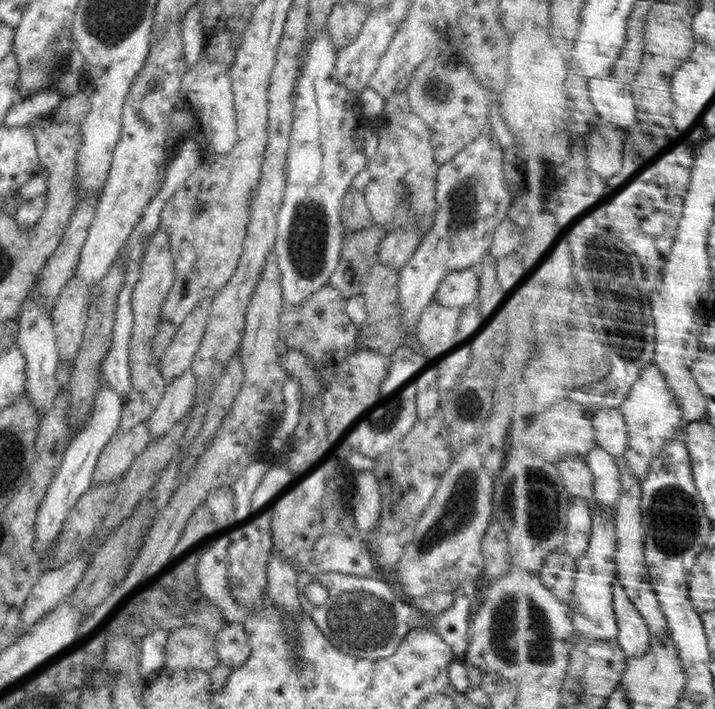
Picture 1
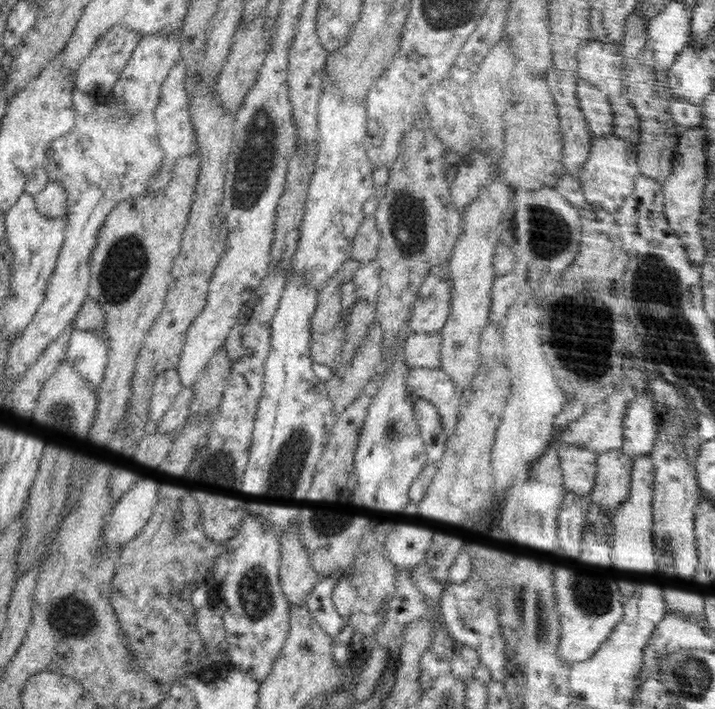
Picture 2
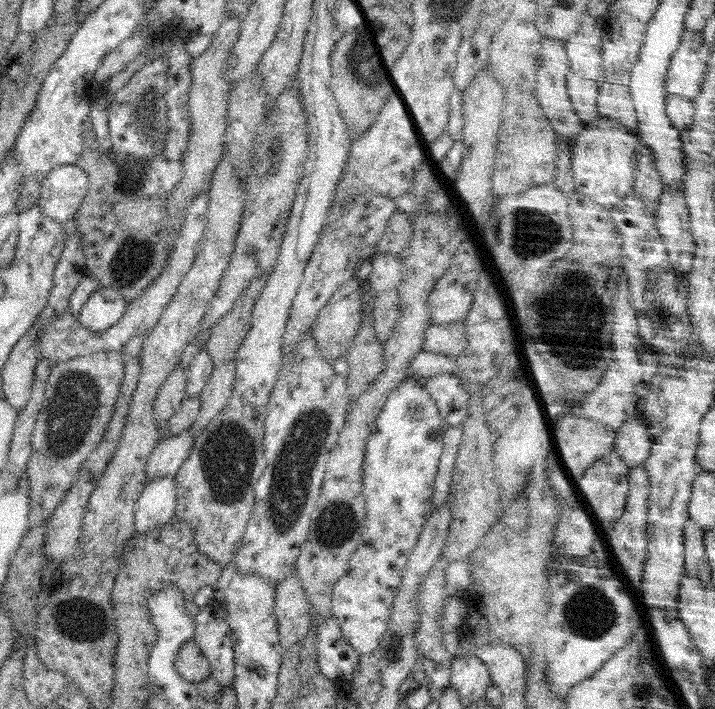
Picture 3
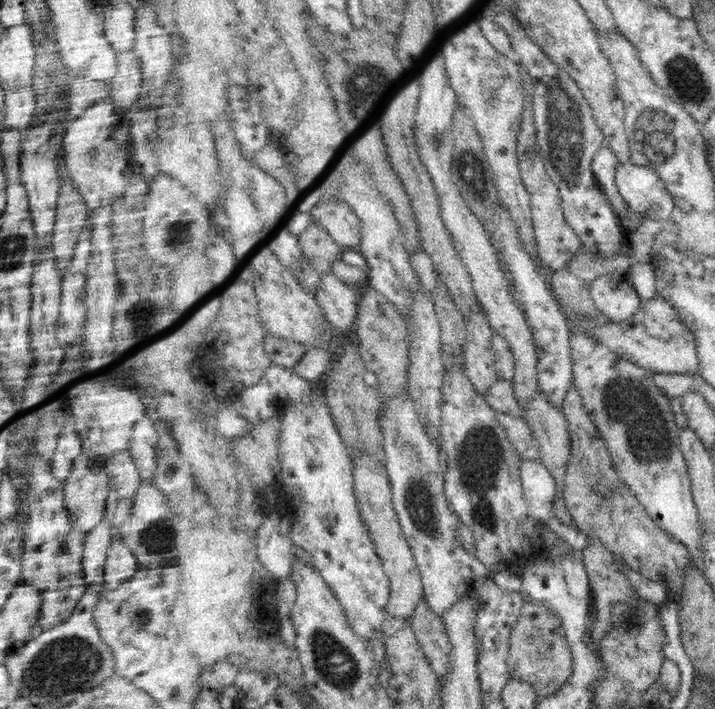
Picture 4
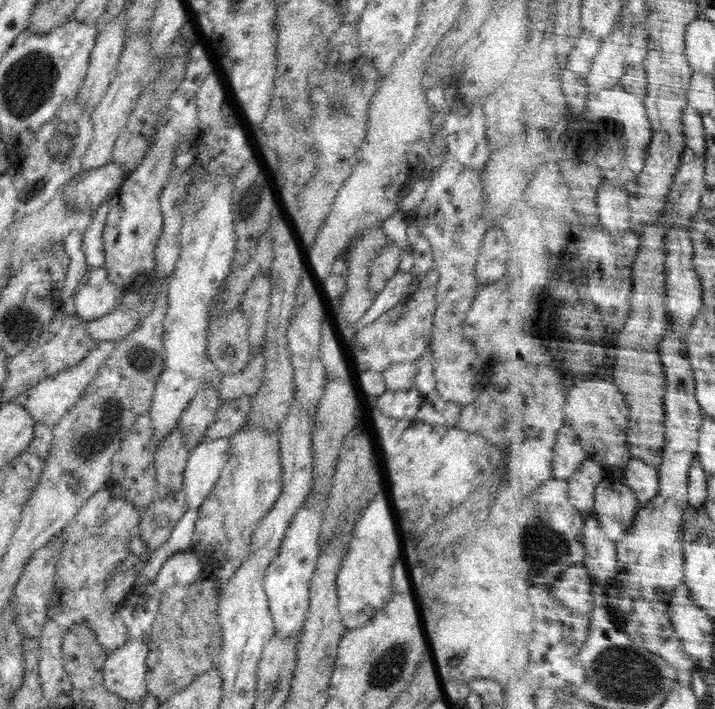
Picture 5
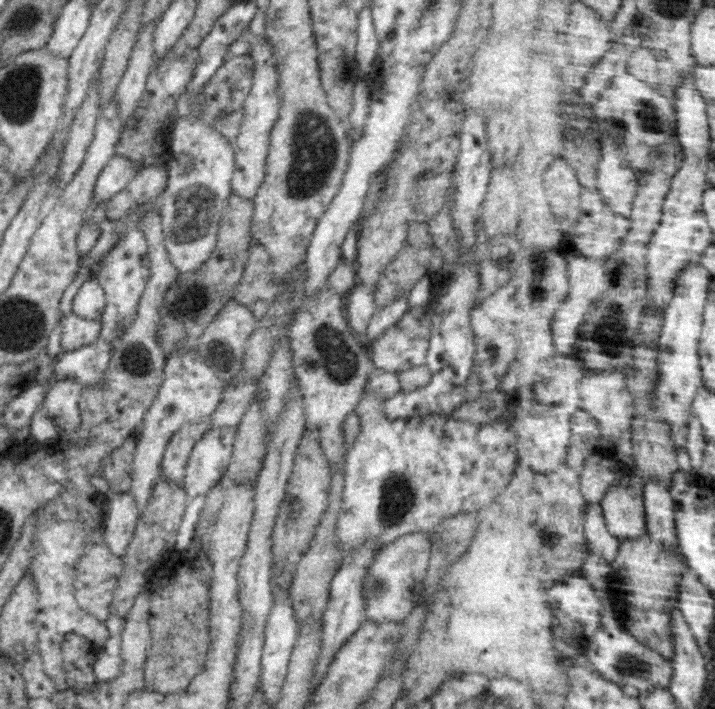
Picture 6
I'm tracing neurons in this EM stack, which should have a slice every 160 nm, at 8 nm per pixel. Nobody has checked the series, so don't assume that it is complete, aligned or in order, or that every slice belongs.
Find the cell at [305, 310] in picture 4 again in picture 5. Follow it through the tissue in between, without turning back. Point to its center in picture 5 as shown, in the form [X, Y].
[401, 335]

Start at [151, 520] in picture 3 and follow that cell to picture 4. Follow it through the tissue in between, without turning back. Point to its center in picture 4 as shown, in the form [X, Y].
[539, 488]

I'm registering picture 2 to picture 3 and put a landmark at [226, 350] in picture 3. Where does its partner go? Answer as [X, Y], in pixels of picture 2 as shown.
[217, 366]

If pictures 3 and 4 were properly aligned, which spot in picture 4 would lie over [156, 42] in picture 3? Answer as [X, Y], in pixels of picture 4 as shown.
[557, 37]

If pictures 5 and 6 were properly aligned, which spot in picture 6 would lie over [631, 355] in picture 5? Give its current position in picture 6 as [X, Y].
[638, 352]

